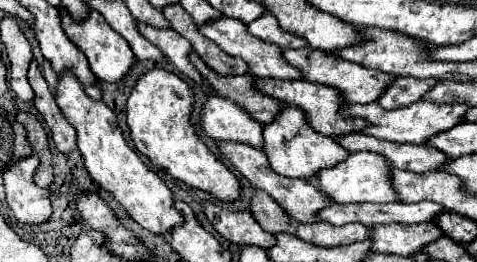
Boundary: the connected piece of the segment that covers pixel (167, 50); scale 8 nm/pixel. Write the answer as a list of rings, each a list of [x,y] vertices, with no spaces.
[[[137,23],[137,29],[141,31],[141,35],[153,43],[155,47],[161,49],[161,53],[165,55],[165,59],[175,67],[179,69],[183,75],[187,75],[189,79],[193,79],[195,83],[199,85],[205,85],[205,81],[201,79],[201,75],[195,71],[195,67],[189,63],[187,55],[191,51],[191,43],[181,37],[177,31],[173,29],[157,29],[157,27],[151,27],[147,23]]]

